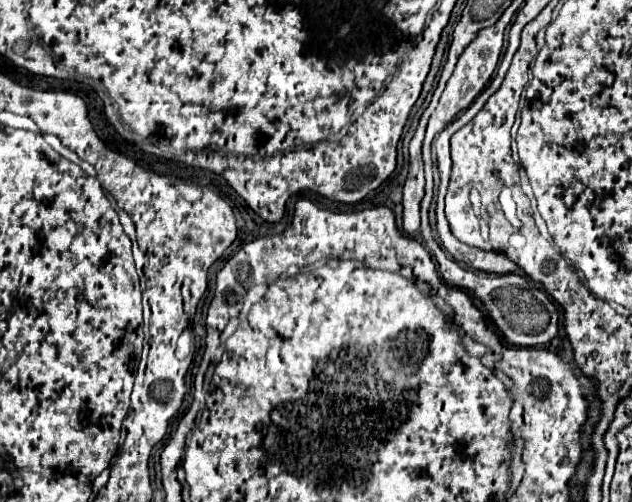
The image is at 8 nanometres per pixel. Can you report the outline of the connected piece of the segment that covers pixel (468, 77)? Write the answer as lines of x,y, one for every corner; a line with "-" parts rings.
495,23
493,27
487,27
487,29
479,31
477,39
463,51
463,55
459,57
451,79
447,81
447,87
445,87
441,99
439,99
437,109
429,117
429,125
427,125
427,137
429,139
427,141
431,141
431,137
435,137
439,131
443,131
485,89
485,85
489,83
489,79
491,79
491,75
493,75
493,71
497,67
497,61
499,61
499,55
501,55
501,47
503,47
503,31
505,31
507,25
509,23

